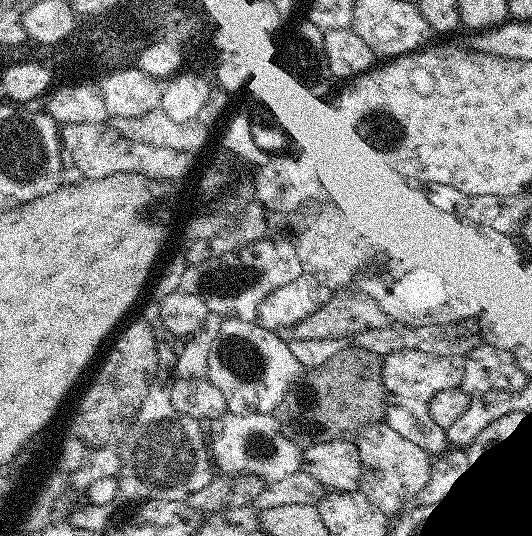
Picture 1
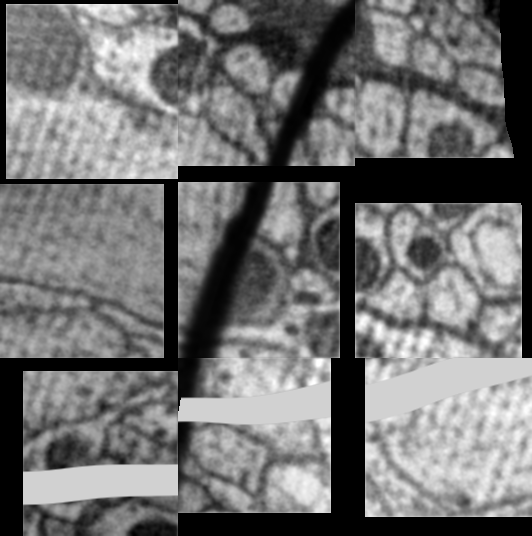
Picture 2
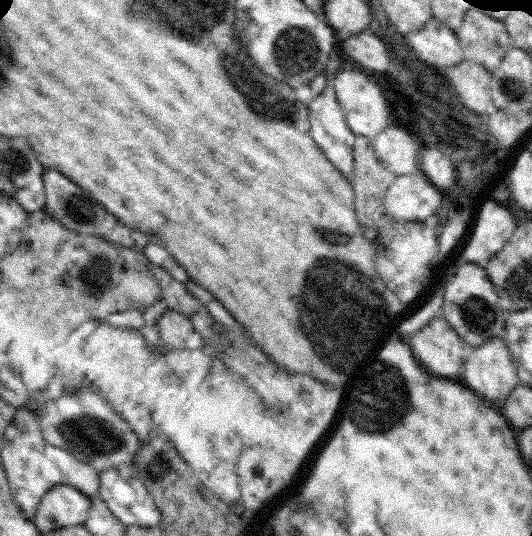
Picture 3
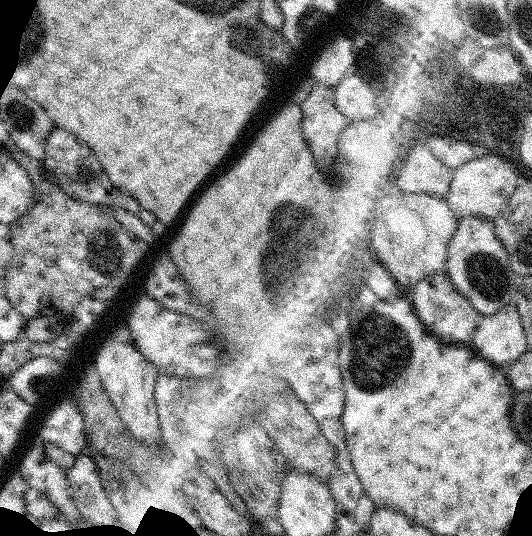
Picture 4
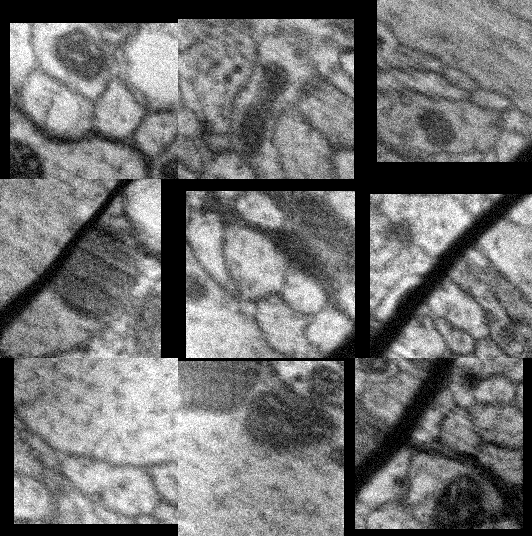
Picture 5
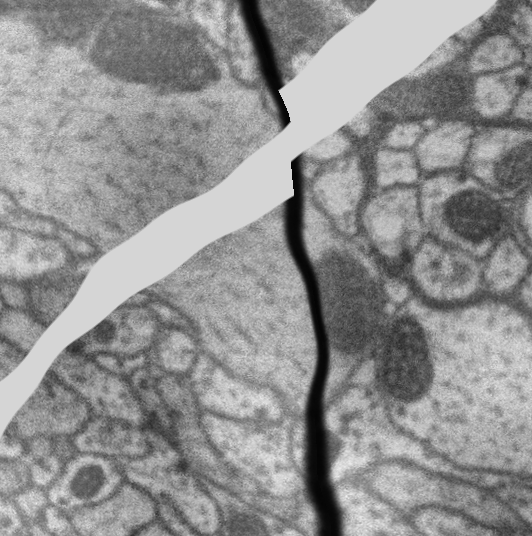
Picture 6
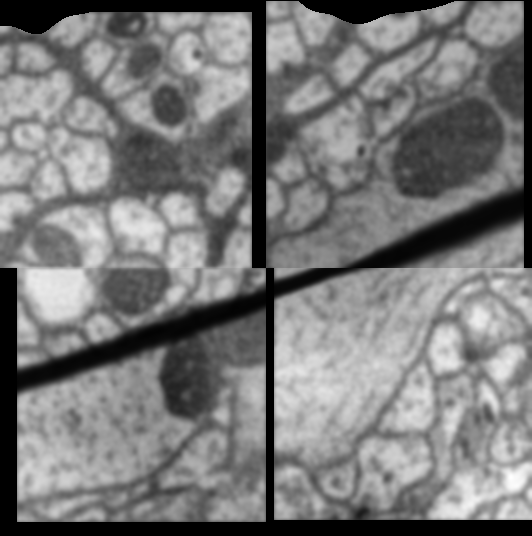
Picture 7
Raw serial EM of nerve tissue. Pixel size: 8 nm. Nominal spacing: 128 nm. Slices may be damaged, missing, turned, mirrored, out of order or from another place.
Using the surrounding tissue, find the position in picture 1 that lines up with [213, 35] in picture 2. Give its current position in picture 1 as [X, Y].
[26, 103]

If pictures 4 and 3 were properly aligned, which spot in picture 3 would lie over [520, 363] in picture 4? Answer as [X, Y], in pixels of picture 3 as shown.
[514, 398]

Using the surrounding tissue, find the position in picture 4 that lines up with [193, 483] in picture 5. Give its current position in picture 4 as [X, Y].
[147, 64]

